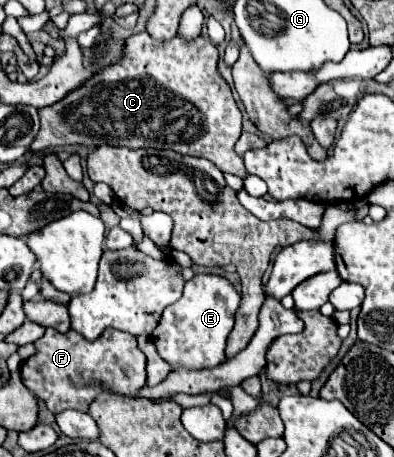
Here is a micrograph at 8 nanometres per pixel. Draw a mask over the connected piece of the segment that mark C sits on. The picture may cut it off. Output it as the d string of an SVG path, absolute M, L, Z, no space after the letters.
M147 32L133 34L127 40L127 52L123 62L101 68L81 88L73 90L61 102L41 108L41 130L31 144L31 152L39 152L53 146L85 144L85 146L129 146L129 148L159 148L173 150L189 156L205 156L223 172L239 178L247 176L243 158L235 152L235 142L241 136L241 112L233 100L231 88L217 70L219 50L211 40L195 38L185 40L175 36L171 40L155 40Z

